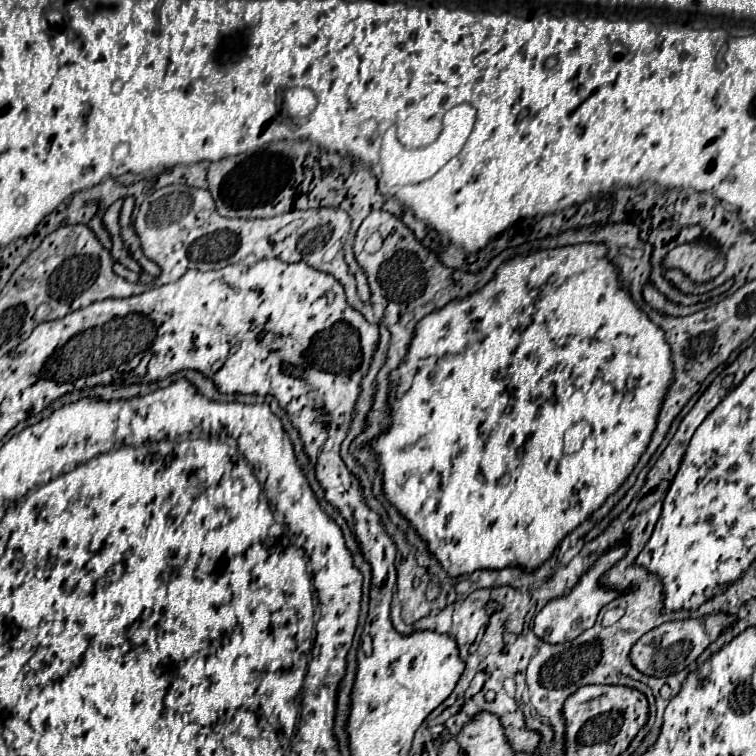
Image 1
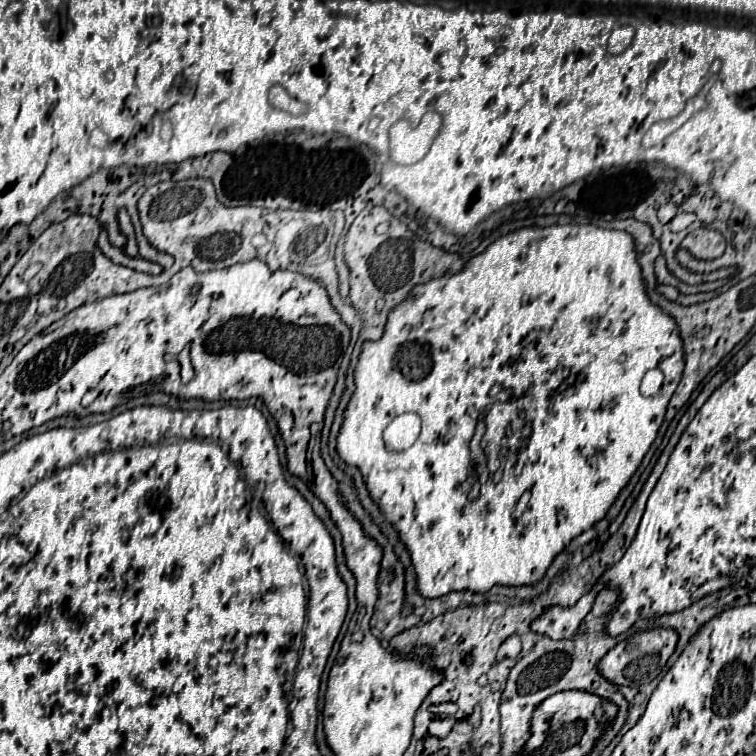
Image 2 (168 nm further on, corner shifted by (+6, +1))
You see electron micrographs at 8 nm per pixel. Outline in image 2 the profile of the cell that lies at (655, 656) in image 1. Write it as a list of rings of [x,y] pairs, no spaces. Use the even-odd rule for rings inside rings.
[[[653,627],[647,631],[633,633],[629,639],[617,643],[599,663],[599,669],[605,679],[617,685],[629,685],[629,687],[639,687],[643,683],[653,681],[663,667],[667,665],[667,659],[675,653],[675,647],[679,643],[679,633],[675,629],[665,629],[665,627]]]

